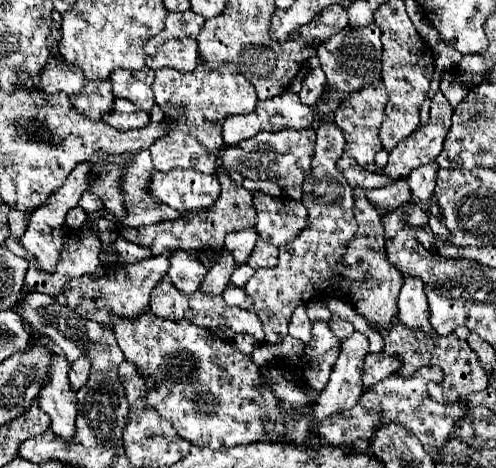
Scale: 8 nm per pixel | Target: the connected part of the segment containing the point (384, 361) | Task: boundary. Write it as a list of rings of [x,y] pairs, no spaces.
[[[368,354],[364,360],[364,374],[362,374],[362,386],[364,390],[372,388],[376,382],[384,380],[386,376],[394,374],[400,366],[400,360],[396,356],[386,354]]]

